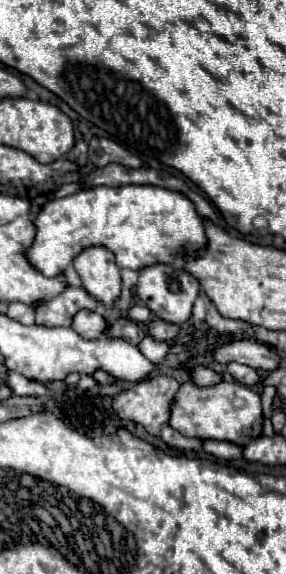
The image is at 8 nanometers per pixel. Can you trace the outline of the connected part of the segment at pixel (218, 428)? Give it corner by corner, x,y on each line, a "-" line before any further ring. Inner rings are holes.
184,382
172,400
168,424
188,438
226,440
244,448
252,438
262,434
262,420
260,396
244,384
222,382
212,388
198,388
192,382

